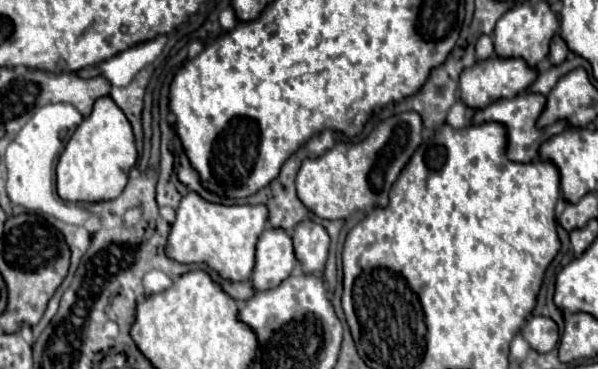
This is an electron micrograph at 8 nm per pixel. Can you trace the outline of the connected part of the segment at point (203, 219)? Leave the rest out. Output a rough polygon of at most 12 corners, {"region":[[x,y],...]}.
{"region":[[180,201],[166,255],[252,277],[266,205]]}

